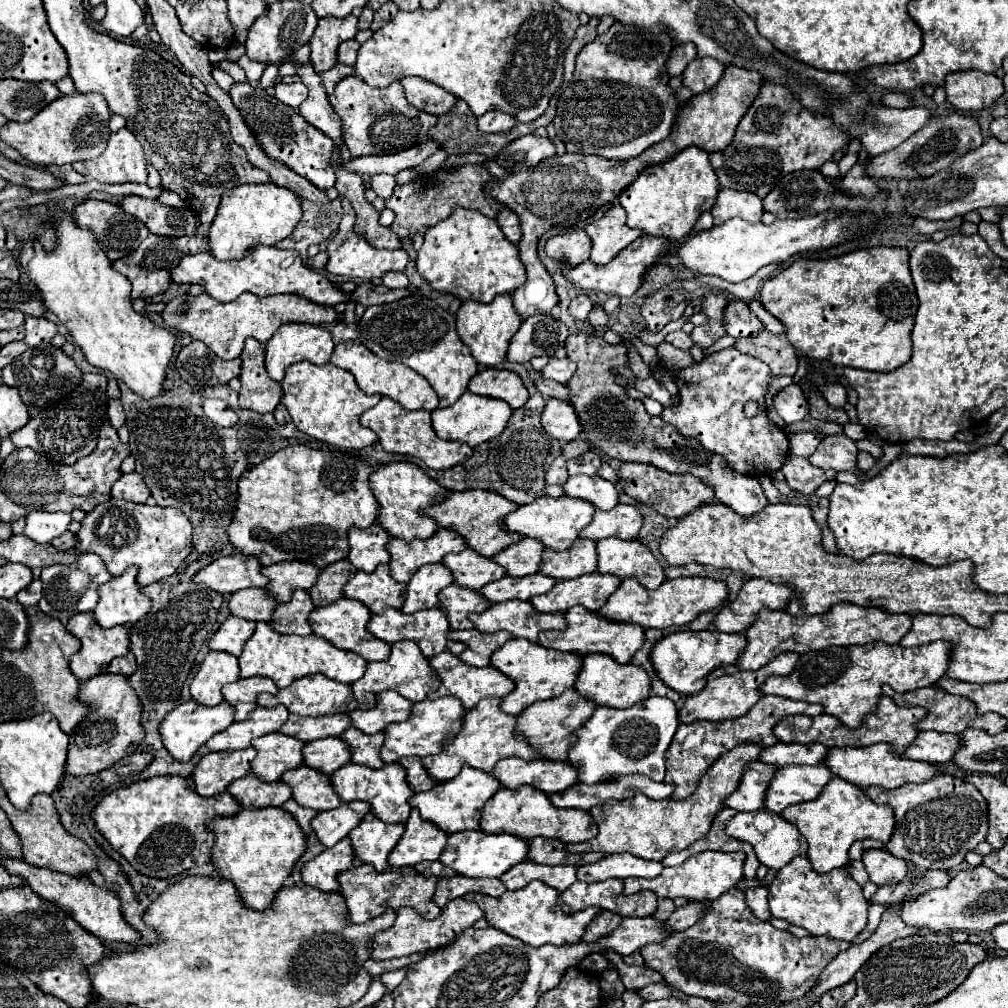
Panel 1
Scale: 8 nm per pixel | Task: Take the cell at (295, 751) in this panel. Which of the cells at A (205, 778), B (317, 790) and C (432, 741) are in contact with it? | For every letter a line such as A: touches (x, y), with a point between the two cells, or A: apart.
A: touches (254, 758)
B: touches (291, 769)
C: apart

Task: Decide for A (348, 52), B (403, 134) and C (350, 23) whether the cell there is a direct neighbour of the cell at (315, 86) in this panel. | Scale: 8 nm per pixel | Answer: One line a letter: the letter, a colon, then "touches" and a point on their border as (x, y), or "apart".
A: apart
B: touches (336, 115)
C: touches (313, 67)

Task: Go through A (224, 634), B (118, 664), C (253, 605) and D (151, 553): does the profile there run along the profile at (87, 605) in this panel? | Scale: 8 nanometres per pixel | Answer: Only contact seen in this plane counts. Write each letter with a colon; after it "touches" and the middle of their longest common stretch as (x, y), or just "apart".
A: apart
B: apart
C: apart
D: touches (103, 561)

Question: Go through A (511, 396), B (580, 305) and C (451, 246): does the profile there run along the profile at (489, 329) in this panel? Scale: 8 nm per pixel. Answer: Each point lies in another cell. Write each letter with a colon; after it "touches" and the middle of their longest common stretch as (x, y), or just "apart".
A: touches (493, 367)
B: apart
C: touches (488, 302)

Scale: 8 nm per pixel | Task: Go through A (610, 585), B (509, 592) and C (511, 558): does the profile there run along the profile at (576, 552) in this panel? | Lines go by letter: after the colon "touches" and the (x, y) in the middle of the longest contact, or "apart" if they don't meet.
A: touches (577, 577)
B: touches (548, 575)
C: touches (541, 559)

